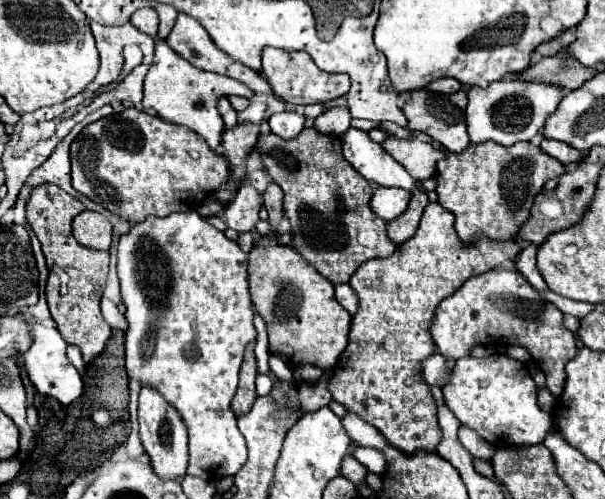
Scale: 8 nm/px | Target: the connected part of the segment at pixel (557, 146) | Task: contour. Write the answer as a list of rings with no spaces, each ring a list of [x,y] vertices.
[[[543,137],[543,141],[541,141],[541,149],[543,149],[547,155],[559,159],[563,165],[569,165],[569,163],[573,163],[573,161],[579,161],[579,159],[583,157],[583,155],[581,155],[577,149],[573,149],[571,145],[567,145],[567,143],[563,143],[563,141],[555,141],[555,139],[545,139],[545,137]]]

